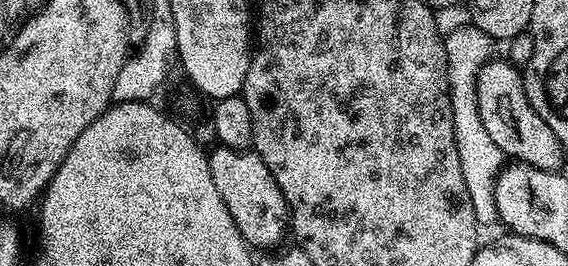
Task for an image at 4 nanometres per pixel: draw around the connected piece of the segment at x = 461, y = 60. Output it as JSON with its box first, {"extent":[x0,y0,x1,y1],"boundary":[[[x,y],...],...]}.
{"extent":[444,23,505,226],"boundary":[[[464,23],[444,36],[445,59],[447,60],[447,82],[453,107],[453,135],[457,139],[457,159],[461,159],[461,171],[465,175],[465,189],[473,203],[473,215],[477,215],[480,226],[496,224],[499,212],[495,202],[495,180],[505,164],[501,147],[493,143],[485,123],[481,123],[481,111],[477,107],[477,79],[485,62],[492,60],[491,45],[493,38],[485,35],[475,25]]]}

